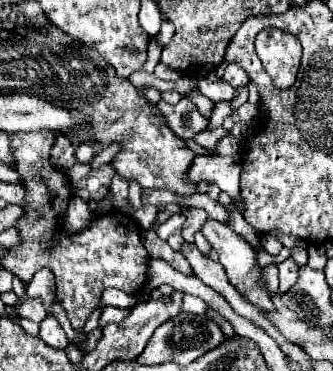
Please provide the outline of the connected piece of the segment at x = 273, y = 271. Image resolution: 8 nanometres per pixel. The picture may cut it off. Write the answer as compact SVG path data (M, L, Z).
M275 264L264 267L264 278L260 280L260 284L266 284L272 295L282 295L279 290L278 268Z

